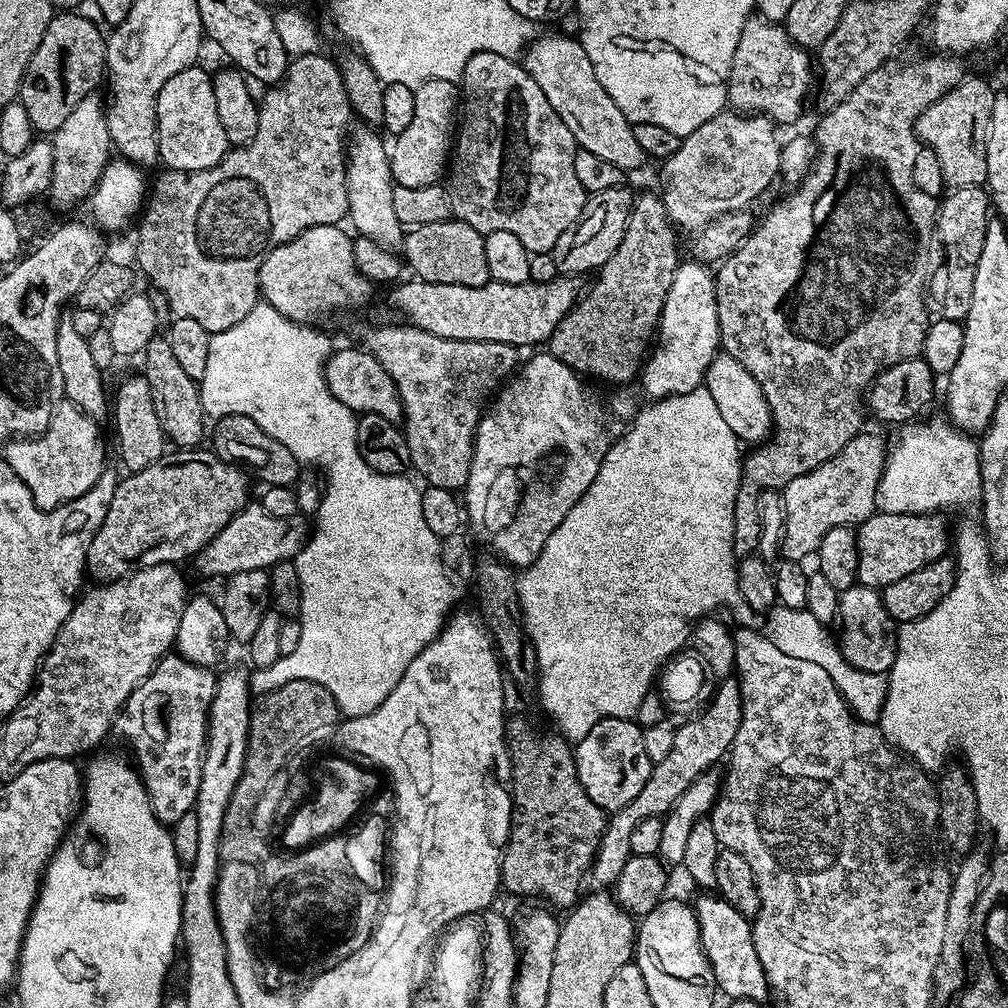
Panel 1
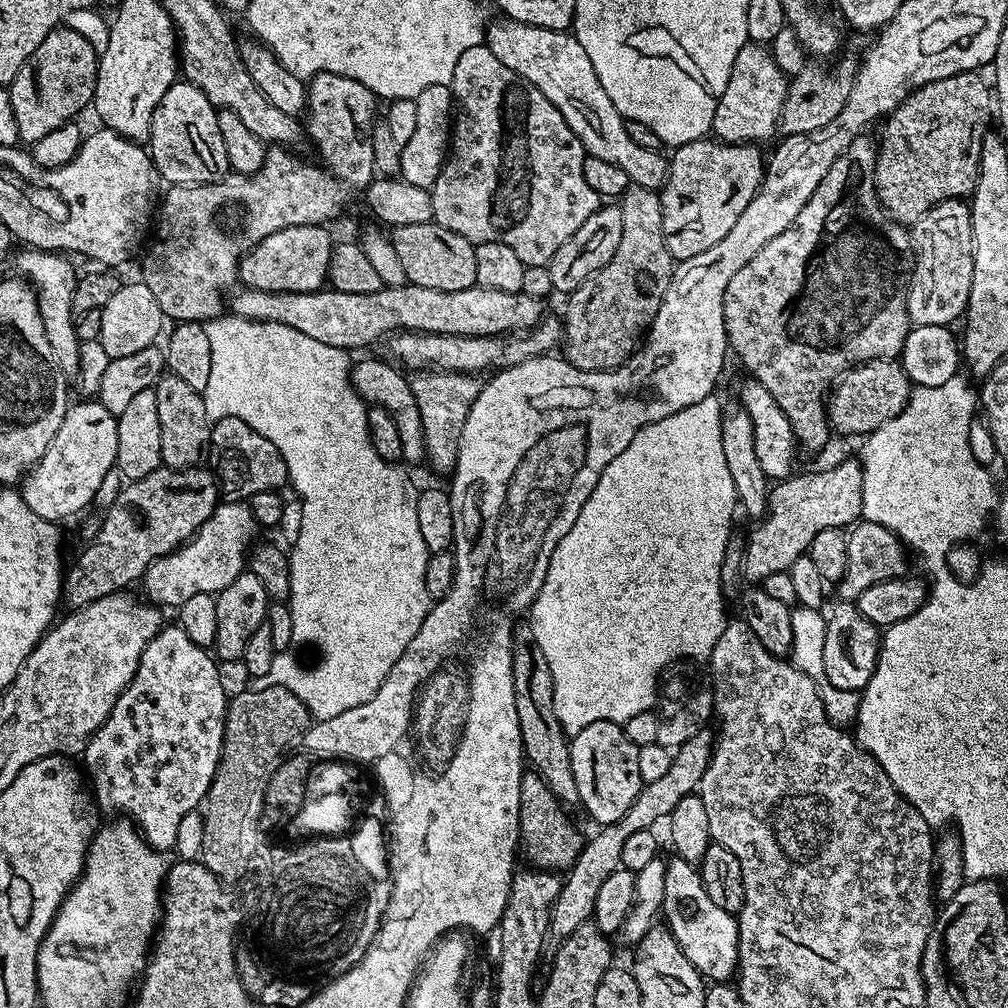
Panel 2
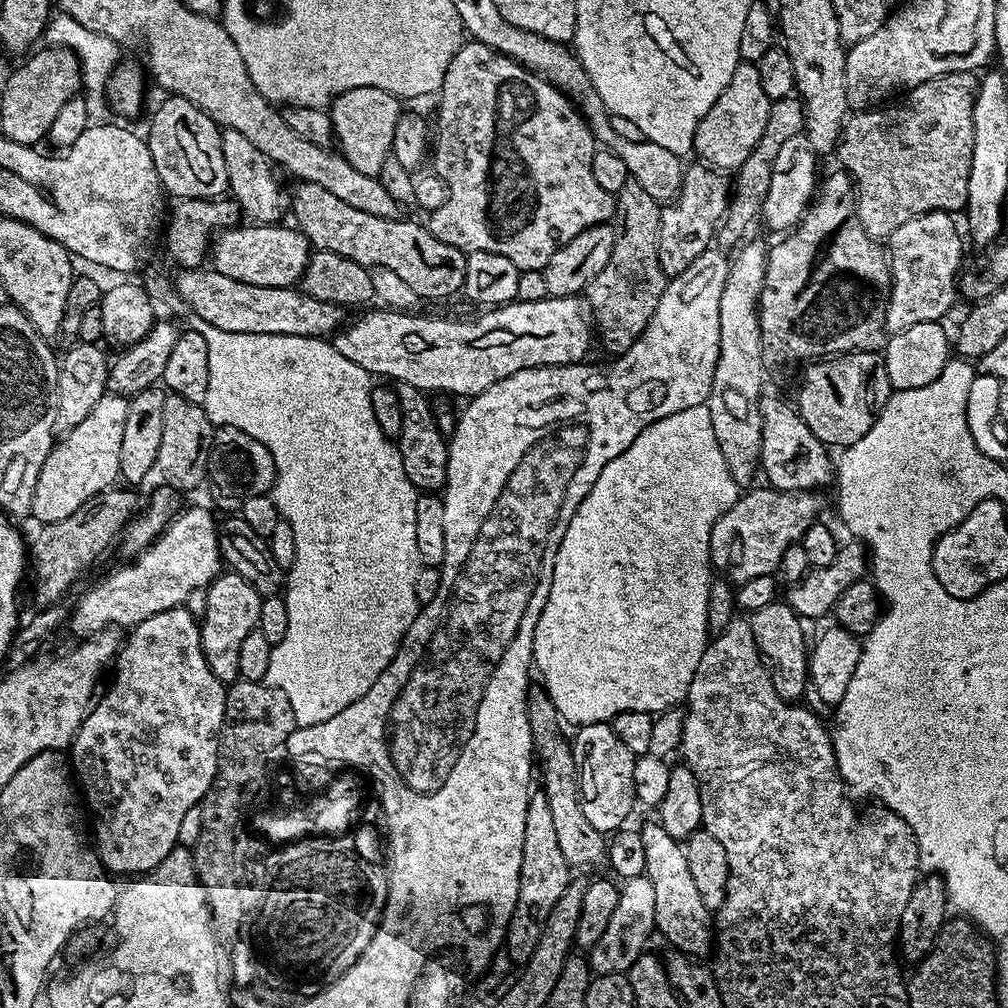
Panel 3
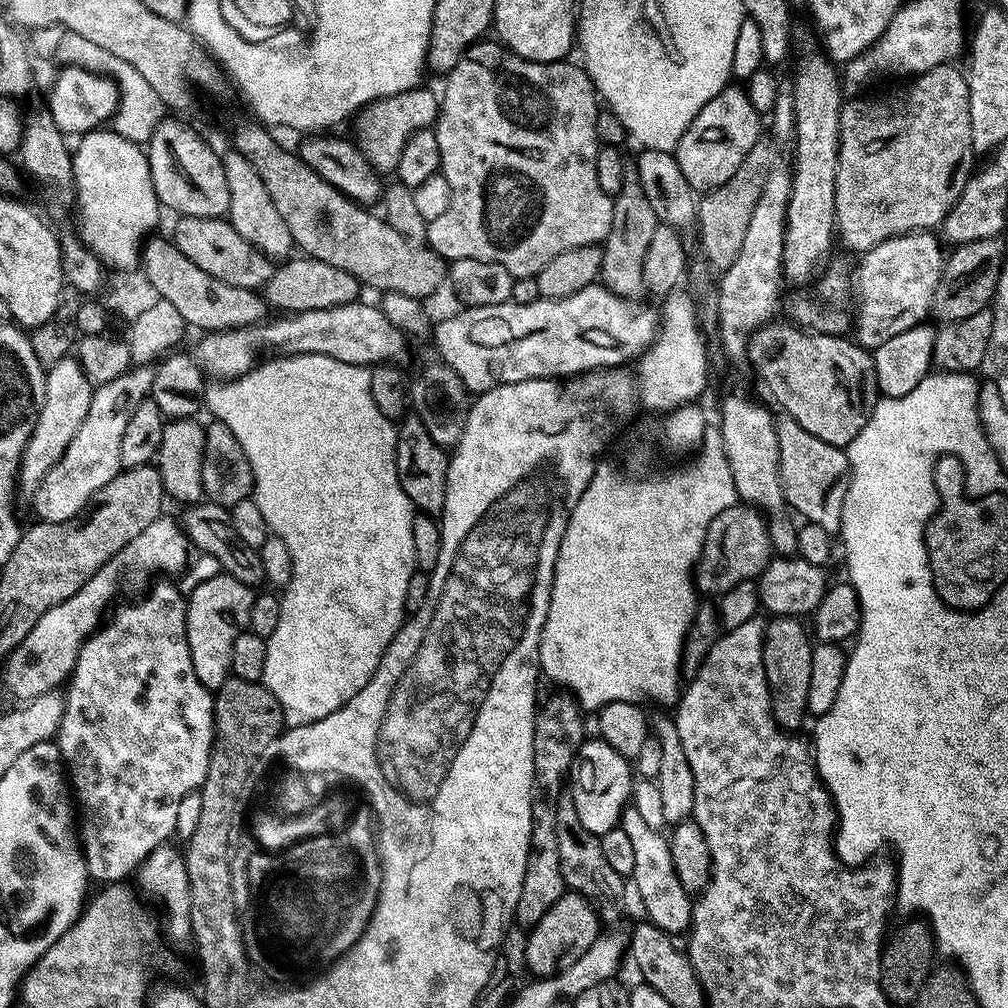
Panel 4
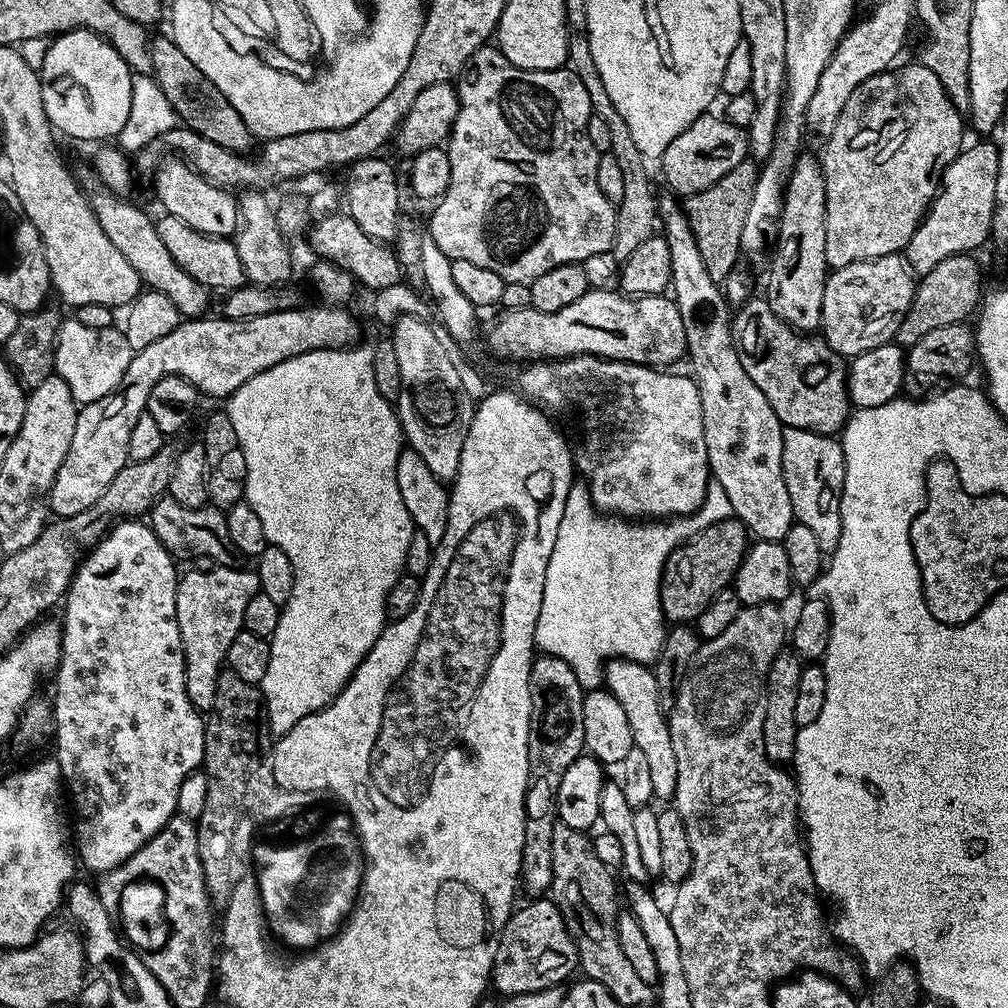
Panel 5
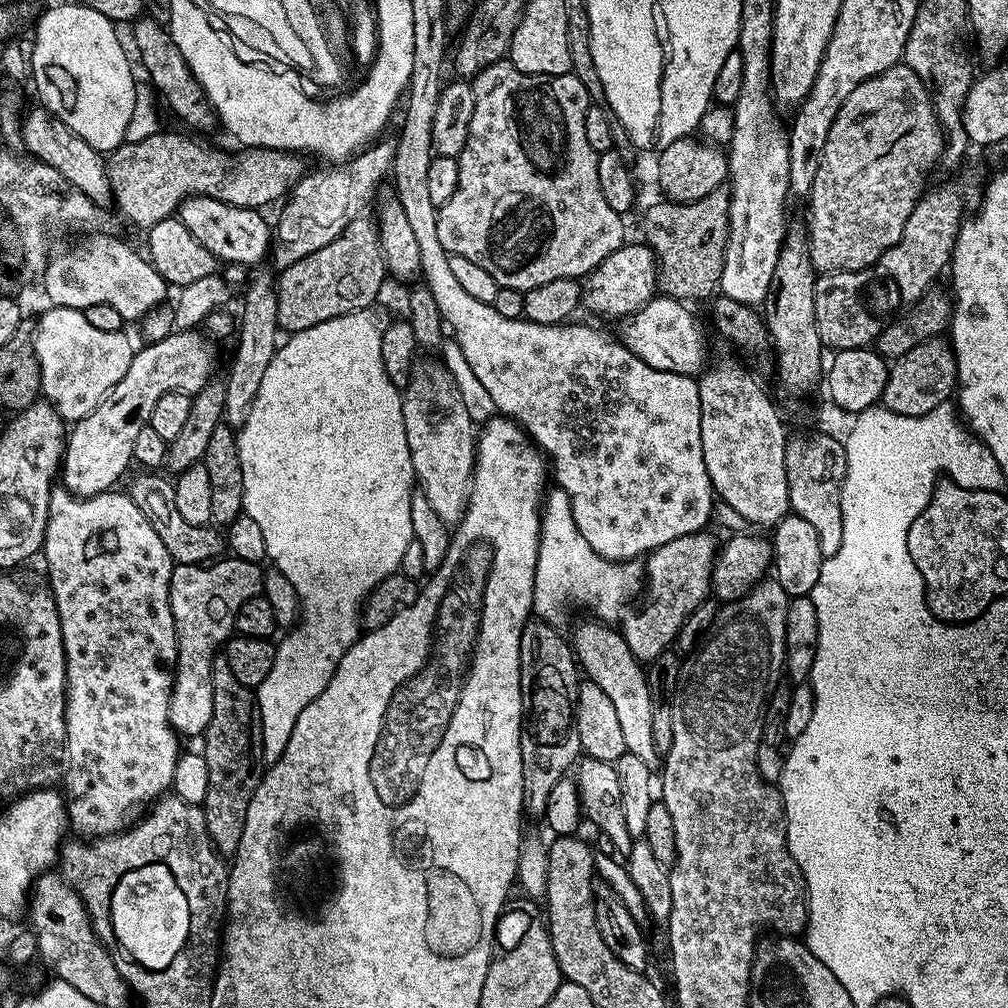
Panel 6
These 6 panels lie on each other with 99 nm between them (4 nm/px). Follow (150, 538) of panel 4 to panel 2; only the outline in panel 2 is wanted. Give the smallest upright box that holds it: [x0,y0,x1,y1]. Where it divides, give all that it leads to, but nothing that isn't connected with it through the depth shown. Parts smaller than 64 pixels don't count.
[142,500,258,606]

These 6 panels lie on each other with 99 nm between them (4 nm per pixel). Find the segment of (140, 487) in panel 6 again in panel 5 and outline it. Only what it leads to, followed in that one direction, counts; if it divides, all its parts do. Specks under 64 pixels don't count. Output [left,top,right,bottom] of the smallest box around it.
[150,494,241,568]

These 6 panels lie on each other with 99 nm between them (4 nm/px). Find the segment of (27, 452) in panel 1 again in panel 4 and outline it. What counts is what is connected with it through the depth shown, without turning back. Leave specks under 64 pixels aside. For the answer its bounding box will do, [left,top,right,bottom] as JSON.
[30,366,153,522]

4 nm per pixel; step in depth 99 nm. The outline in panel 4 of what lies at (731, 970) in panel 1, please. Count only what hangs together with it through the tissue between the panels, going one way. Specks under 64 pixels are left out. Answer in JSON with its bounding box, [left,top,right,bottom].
[619,806,693,933]

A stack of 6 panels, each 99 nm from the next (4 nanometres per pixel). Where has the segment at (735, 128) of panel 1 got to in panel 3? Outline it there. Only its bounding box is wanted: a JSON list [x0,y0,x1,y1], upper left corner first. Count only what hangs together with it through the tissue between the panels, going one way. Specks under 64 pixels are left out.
[658,163,730,278]

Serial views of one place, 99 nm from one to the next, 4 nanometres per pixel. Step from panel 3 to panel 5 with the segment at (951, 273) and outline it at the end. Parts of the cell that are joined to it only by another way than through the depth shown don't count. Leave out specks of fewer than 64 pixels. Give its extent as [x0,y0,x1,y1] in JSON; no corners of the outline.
[820,252,917,358]

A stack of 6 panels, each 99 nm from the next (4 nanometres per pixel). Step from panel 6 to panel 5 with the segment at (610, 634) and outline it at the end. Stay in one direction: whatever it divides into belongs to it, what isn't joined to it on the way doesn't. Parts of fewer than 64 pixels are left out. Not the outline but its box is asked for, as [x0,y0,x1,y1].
[603,658,678,802]

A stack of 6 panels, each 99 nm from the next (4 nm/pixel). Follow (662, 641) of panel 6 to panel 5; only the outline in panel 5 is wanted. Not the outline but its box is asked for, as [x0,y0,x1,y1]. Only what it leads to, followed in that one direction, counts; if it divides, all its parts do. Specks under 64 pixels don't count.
[660,518,750,622]

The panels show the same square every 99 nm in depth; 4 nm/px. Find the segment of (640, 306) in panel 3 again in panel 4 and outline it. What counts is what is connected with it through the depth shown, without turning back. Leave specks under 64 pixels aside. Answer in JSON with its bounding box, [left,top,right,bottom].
[599,162,658,301]

